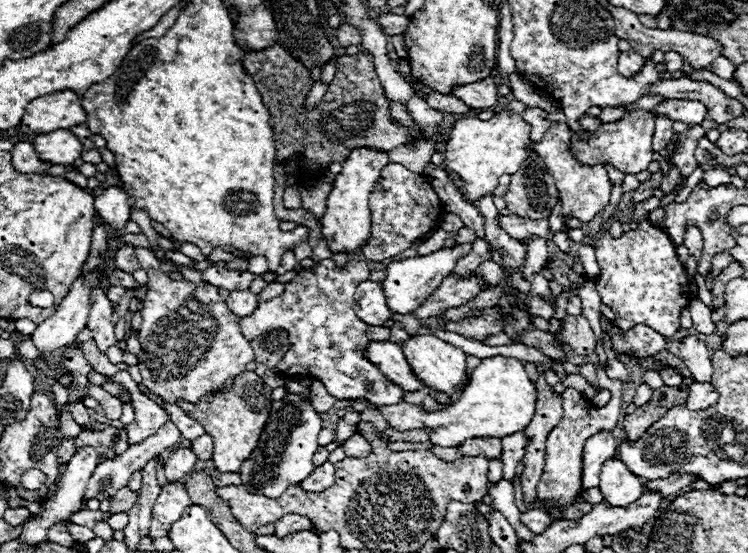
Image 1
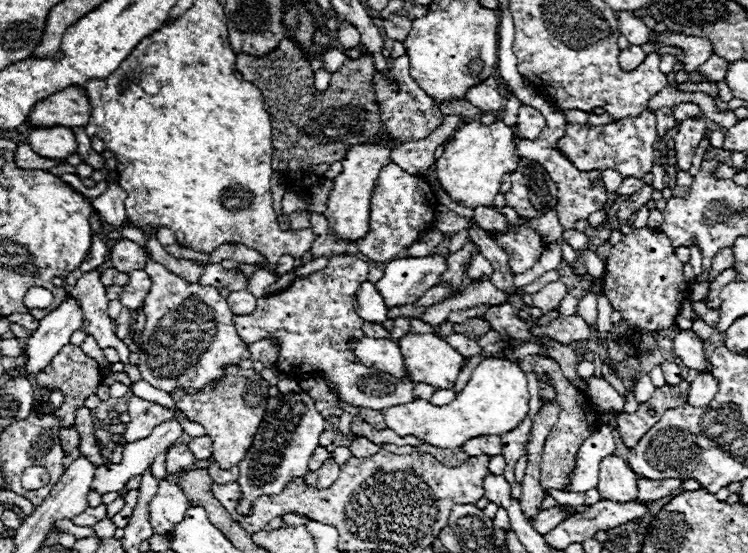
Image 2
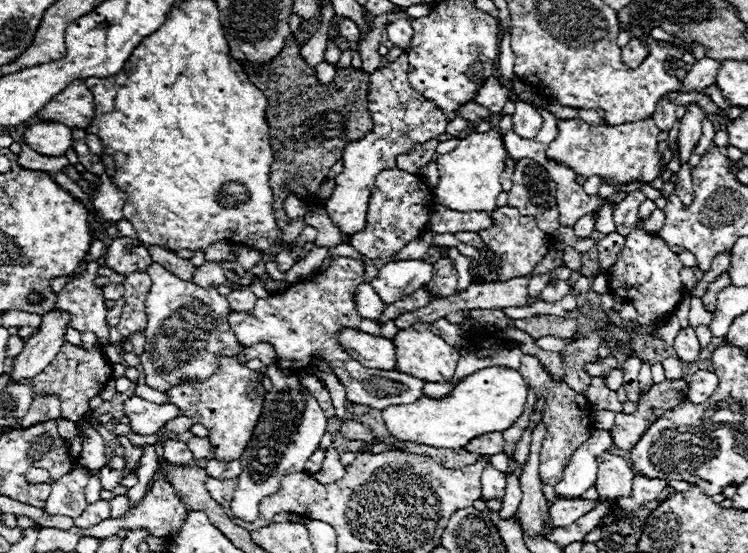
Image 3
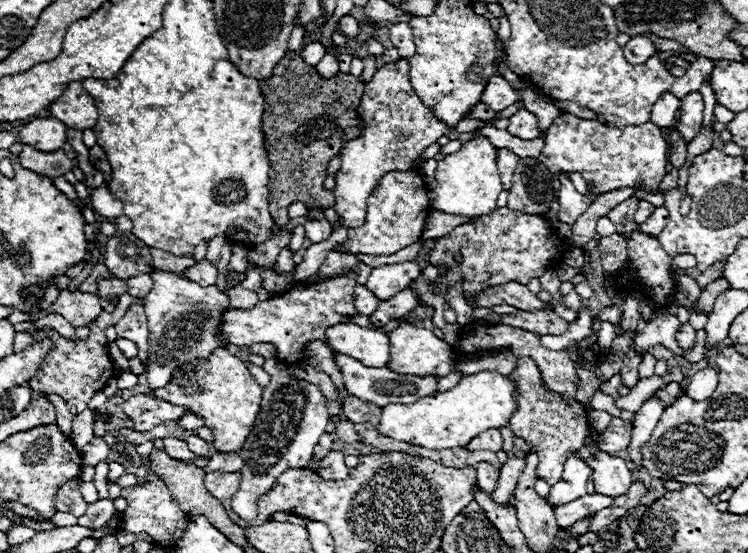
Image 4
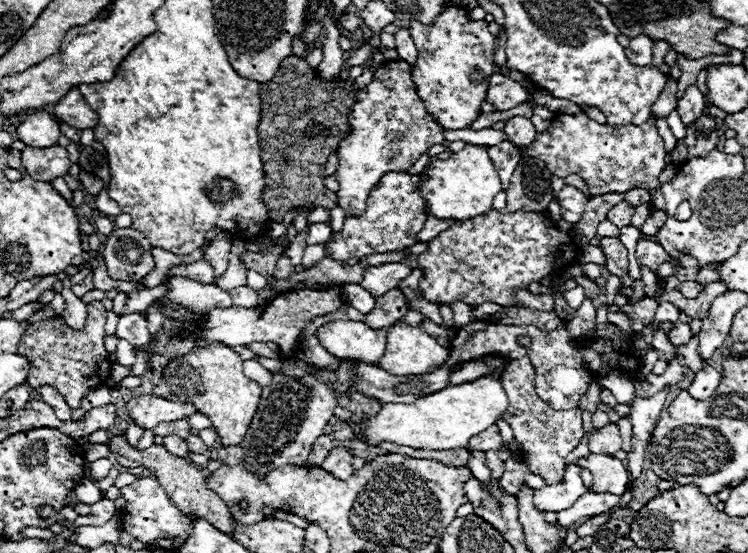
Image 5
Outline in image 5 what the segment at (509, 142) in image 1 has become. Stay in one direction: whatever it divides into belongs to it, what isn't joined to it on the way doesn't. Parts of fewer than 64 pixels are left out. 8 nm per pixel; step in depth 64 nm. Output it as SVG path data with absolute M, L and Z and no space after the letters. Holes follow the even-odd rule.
M466 144L448 160L436 160L420 174L420 192L426 200L426 212L438 218L466 220L492 210L494 196L502 190L498 172L488 156L488 146Z

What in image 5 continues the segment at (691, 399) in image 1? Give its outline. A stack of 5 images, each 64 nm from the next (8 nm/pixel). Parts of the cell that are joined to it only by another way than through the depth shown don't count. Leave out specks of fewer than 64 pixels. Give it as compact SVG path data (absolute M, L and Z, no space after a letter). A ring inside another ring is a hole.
M706 364L706 366L696 374L696 378L692 380L692 384L688 386L688 392L690 392L692 398L708 400L708 398L714 396L716 388L718 388L718 382L720 382L720 372Z

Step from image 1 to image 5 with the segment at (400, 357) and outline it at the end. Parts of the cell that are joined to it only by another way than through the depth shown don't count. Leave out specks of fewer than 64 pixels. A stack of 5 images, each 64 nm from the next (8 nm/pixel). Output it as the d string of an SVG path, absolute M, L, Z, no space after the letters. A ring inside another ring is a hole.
M332 320L318 328L316 336L336 358L352 358L376 366L386 352L386 330L374 330L364 322Z

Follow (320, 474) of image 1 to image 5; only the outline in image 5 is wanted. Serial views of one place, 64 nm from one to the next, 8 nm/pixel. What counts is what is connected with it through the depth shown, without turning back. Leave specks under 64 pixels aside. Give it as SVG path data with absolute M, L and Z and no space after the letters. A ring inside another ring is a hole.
M344 446L332 448L330 454L326 456L326 460L320 464L322 470L326 470L328 474L332 474L338 480L346 480L348 476L352 476L354 468L352 468L352 456Z

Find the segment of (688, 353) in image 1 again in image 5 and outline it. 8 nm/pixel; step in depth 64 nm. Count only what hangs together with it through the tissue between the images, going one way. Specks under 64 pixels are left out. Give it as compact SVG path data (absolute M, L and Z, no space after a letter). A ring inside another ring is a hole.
M676 322L674 328L670 330L670 342L672 344L688 344L692 340L692 330L690 330L690 324L686 322Z

